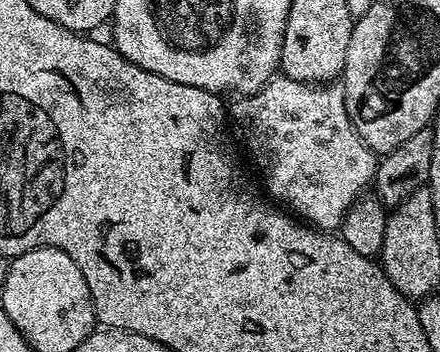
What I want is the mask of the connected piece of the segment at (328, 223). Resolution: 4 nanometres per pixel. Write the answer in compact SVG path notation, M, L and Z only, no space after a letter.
M276 76L257 92L236 97L234 101L229 106L230 121L234 129L235 126L239 129L239 138L252 164L263 177L263 186L268 190L266 193L296 219L310 224L314 229L338 231L349 207L366 191L363 190L366 186L368 189L374 183L377 163L375 151L367 147L361 136L357 136L349 120L349 112L345 112L342 85L312 84Z

